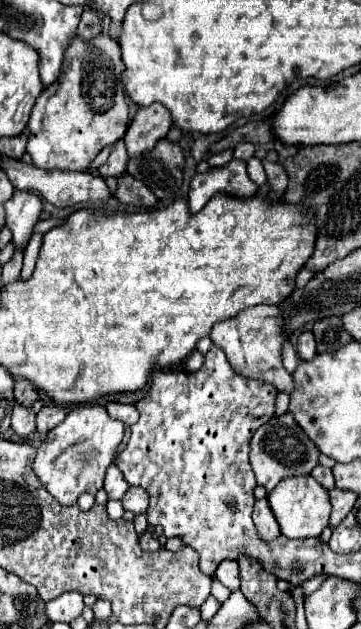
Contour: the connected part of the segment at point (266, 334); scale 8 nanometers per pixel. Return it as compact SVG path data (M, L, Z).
M282 304L254 306L230 320L214 324L210 338L226 352L226 358L230 360L230 364L234 364L234 370L238 370L240 376L274 384L278 392L290 394L294 388L294 376L282 366L282 346L290 340L290 334L286 334L284 330L284 314L286 308Z

